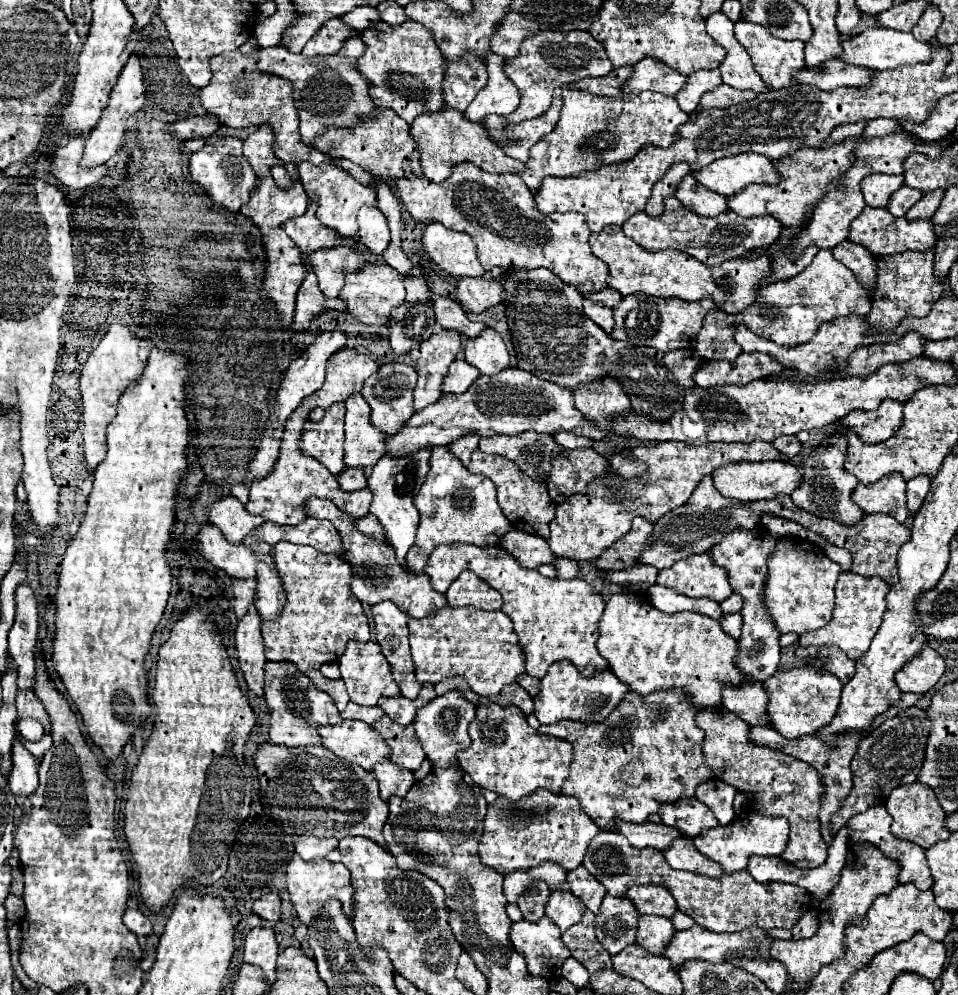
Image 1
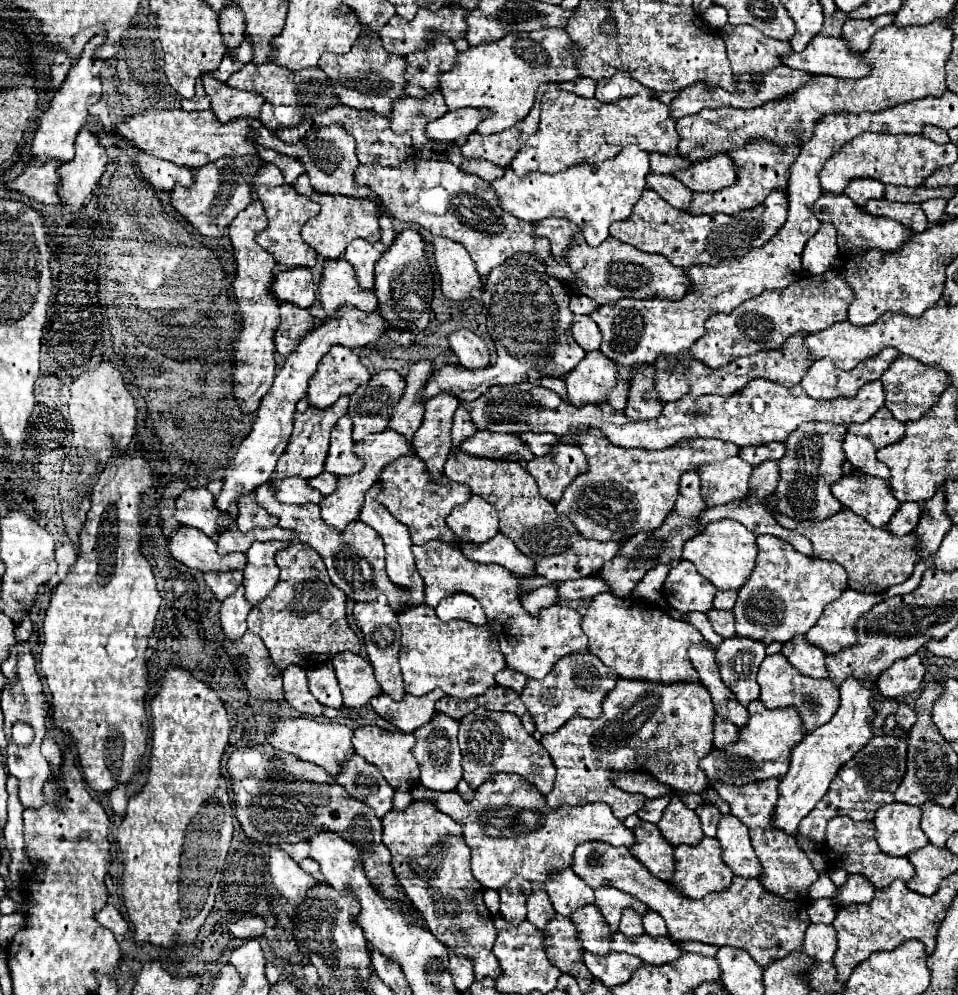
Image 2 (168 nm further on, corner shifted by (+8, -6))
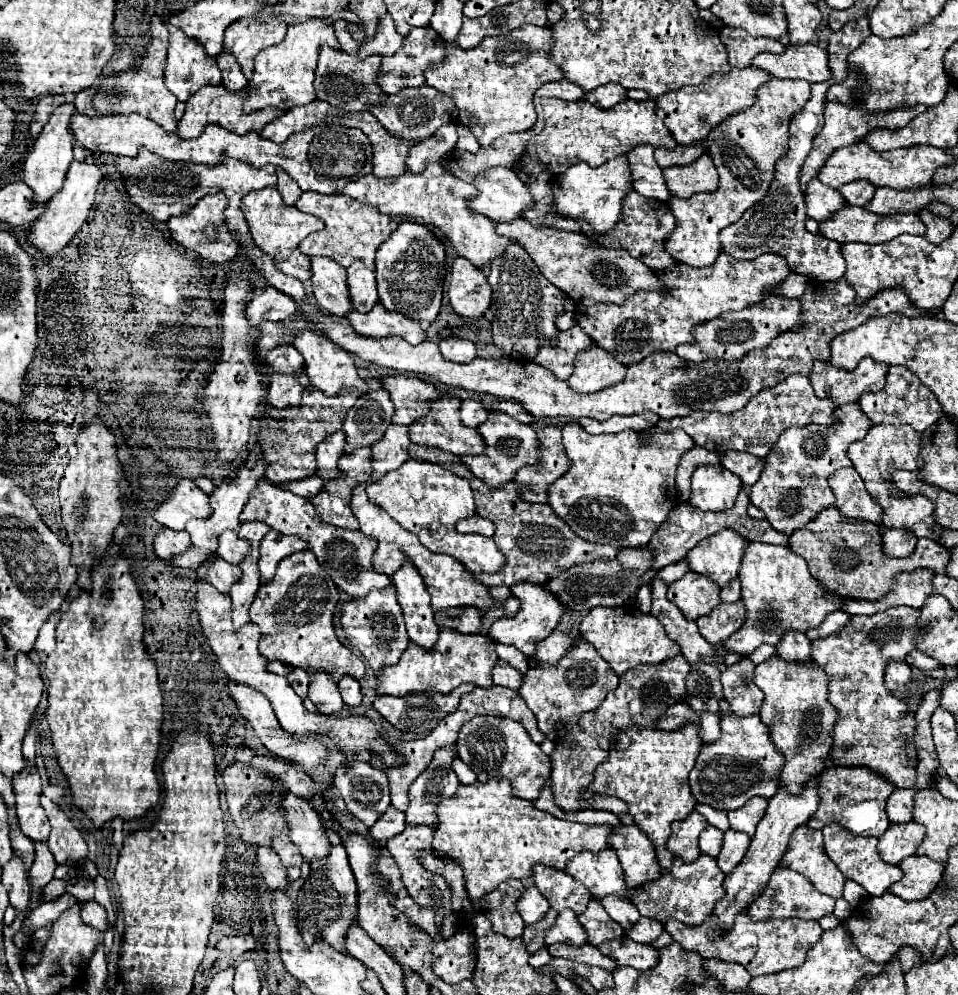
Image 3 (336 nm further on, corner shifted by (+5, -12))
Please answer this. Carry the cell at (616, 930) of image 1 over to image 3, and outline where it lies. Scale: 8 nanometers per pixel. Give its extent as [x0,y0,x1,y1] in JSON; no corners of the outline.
[545,910,587,946]

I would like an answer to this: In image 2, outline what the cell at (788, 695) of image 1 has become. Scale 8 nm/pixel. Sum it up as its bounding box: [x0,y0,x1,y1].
[700,700,804,788]

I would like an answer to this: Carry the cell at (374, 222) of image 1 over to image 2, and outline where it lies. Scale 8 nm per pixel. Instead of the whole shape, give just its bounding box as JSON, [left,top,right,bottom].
[344,240,380,290]

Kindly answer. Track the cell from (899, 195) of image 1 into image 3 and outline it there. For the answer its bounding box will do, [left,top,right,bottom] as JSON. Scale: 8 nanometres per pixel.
[819,206,925,244]

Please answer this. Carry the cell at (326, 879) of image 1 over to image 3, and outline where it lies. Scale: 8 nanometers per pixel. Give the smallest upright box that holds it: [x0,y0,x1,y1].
[257,846,289,892]

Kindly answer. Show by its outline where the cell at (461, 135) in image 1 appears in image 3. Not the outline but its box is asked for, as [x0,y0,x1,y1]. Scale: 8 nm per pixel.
[371,84,457,140]

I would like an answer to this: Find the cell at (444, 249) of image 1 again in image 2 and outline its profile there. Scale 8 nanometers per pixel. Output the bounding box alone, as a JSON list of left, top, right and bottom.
[434,238,482,302]

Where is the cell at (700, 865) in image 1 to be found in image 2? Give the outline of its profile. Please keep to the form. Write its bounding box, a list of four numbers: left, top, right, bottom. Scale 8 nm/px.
[632,822,672,880]

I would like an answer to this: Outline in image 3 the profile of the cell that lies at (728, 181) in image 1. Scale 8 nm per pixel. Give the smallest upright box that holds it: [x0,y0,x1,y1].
[663,154,719,198]

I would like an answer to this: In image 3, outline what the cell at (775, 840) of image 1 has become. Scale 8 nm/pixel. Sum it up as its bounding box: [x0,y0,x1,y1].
[631,854,725,926]

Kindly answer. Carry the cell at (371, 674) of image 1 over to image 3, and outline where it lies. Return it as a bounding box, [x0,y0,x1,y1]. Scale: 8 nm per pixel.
[339,676,363,706]

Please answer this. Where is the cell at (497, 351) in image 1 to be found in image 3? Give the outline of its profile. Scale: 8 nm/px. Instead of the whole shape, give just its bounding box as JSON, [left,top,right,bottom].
[439,338,477,364]

